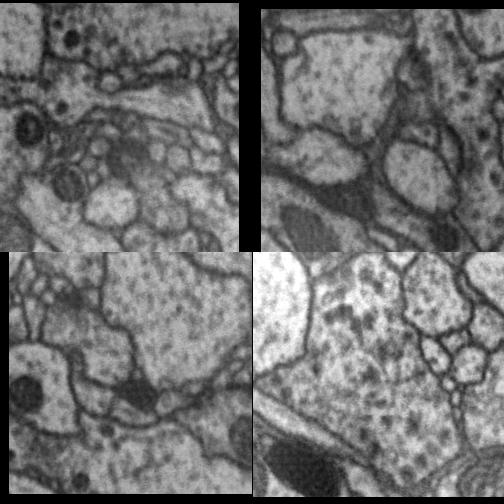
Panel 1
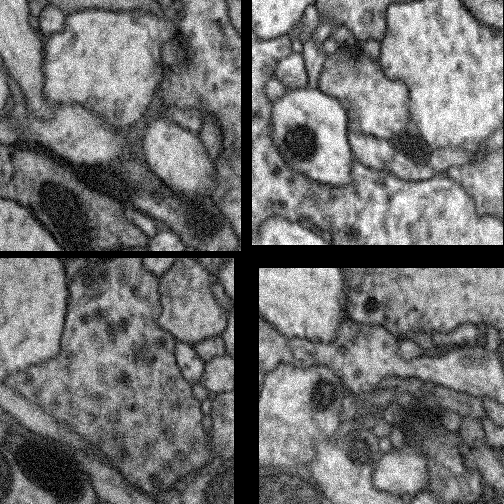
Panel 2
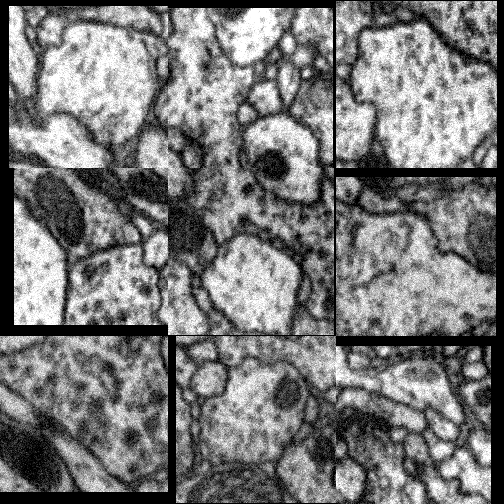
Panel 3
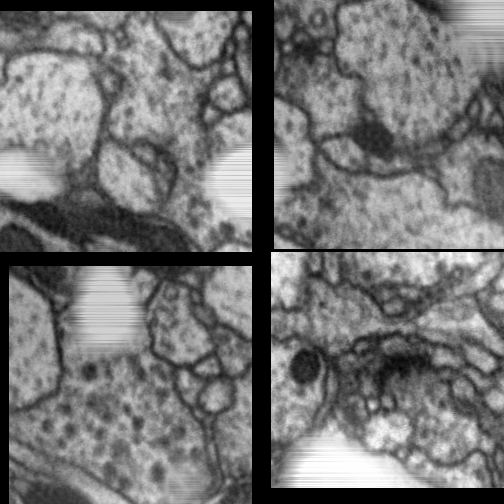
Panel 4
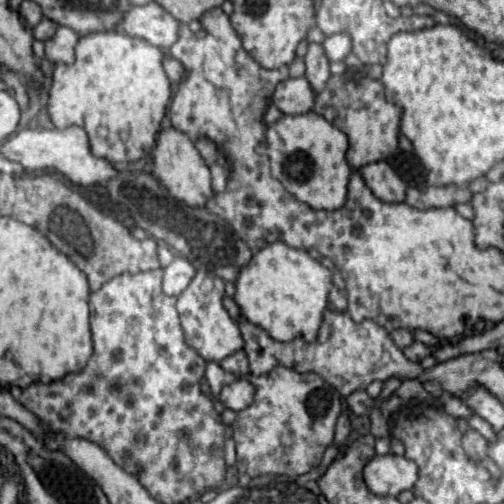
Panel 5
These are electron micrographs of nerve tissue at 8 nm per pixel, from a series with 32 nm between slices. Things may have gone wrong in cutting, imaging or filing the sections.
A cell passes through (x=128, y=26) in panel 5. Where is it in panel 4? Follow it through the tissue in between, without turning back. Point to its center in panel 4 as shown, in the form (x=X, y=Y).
(x=66, y=34)

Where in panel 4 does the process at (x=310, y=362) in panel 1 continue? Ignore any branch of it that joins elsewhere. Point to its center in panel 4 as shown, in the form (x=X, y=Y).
(x=118, y=414)

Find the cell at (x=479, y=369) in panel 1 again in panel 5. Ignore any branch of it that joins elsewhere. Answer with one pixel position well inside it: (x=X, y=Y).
(x=237, y=396)

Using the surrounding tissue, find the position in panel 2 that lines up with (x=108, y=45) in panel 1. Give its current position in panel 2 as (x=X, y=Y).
(x=407, y=312)

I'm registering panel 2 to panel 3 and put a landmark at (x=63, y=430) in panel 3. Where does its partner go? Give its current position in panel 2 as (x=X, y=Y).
(x=82, y=442)

